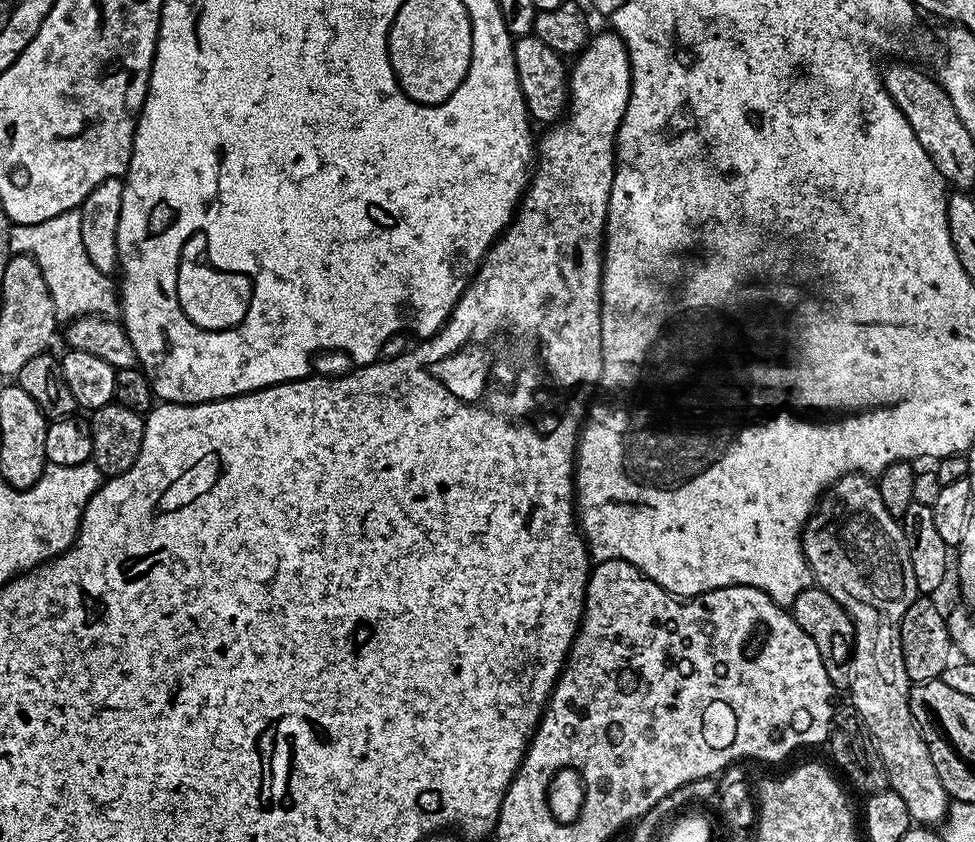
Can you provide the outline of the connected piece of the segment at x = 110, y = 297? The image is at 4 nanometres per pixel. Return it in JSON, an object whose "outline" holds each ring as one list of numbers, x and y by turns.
{"outline":[[79,211,58,214,58,218,46,218,46,222,37,224,12,224,10,246,13,253,30,257,40,267,42,278,46,278,46,286,50,290,50,298,54,302,54,310,61,321,71,322,78,316,112,318,117,315,117,285,109,273,98,270,98,266,94,266,94,262,90,262,90,254,86,254,86,246,82,246,82,218]]}

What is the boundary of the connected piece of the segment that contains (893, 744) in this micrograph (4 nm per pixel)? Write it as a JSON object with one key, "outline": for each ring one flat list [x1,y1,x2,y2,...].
{"outline":[[849,474,836,481,820,497,818,510,812,513,812,517,804,525,802,543,815,587,826,590,826,594,830,594,830,598,834,598,834,602,838,602,838,606,842,606,842,610,846,610,846,614,850,614,854,622,856,645,852,647,846,688,847,691,852,691,855,715,864,719,864,725,872,735,872,742,886,766,889,789,896,792,902,802,906,802,906,810,910,810,917,825,939,825,948,814,950,797,942,786,942,778,938,778,938,770,934,770,930,750,914,722,914,714,910,714,910,681,900,645,902,614,906,614,906,610,910,610,912,603,918,599,914,566,910,566,910,550,901,521,892,516,886,506,882,506,882,494,876,488,875,479,863,474]]}

